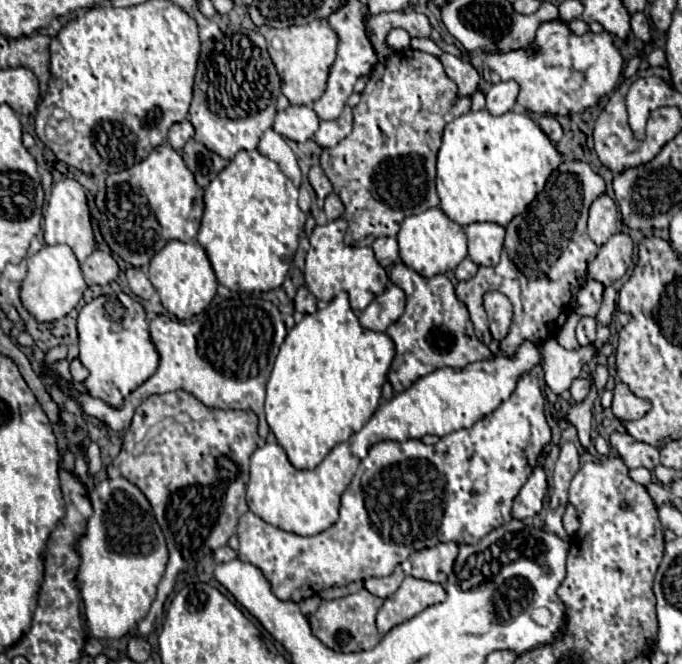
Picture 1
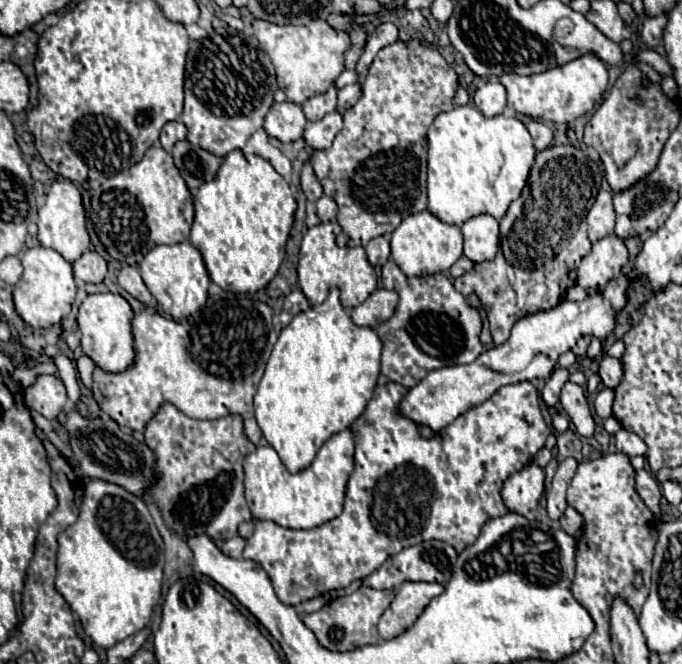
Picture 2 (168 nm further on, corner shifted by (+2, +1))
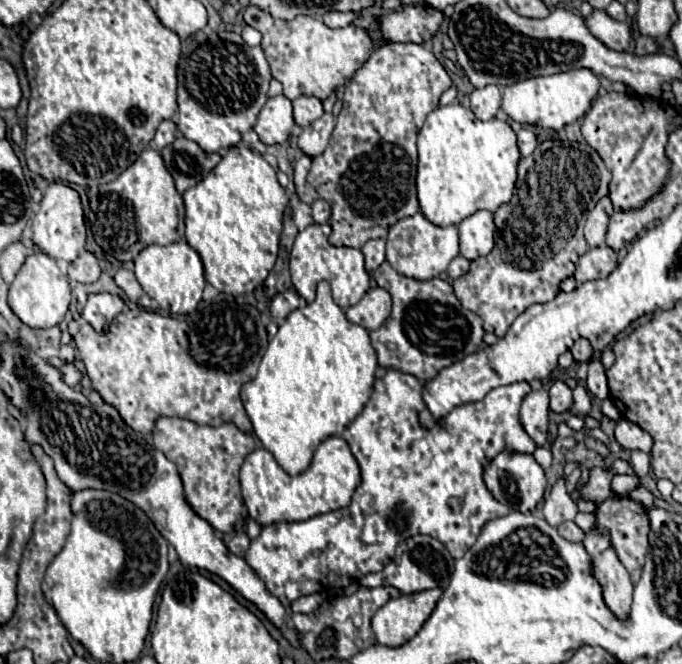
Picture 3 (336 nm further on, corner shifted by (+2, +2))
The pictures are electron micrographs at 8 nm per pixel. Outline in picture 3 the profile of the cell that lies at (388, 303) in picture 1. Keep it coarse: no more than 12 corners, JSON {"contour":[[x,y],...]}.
{"contour":[[371,288],[347,318],[377,330],[391,314],[391,294]]}

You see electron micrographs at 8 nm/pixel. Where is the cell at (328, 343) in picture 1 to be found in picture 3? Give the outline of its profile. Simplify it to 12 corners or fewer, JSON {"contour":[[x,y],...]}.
{"contour":[[329,282],[269,342],[241,400],[287,474],[373,390],[369,332]]}

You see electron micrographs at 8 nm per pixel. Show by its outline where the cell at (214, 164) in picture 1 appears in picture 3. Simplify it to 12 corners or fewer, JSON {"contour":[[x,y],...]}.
{"contour":[[181,134],[161,156],[181,194],[221,160]]}

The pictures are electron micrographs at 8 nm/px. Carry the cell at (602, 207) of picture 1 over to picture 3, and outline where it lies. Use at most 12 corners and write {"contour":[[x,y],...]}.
{"contour":[[605,196],[589,212],[585,240],[603,246],[613,204]]}

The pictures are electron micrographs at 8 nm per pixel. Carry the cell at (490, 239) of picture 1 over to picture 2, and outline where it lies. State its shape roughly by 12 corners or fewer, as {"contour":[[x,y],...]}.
{"contour":[[475,215],[461,225],[463,255],[489,261],[499,249],[499,223]]}

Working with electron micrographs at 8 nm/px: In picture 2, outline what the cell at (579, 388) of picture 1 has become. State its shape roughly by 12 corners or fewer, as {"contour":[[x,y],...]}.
{"contour":[[567,381],[559,403],[583,437],[595,433],[585,391]]}

